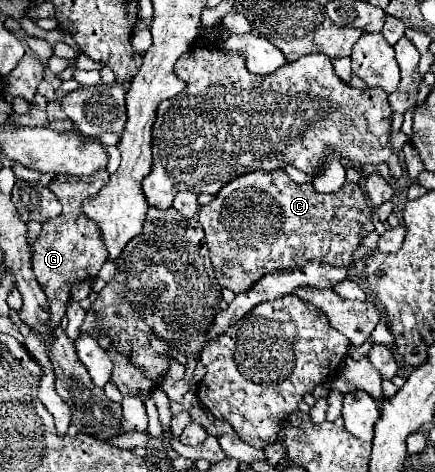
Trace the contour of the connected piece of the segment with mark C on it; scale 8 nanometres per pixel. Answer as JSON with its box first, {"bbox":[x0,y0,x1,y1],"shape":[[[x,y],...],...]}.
{"bbox":[197,169,375,293],"shape":[[[283,169],[253,171],[229,181],[209,205],[199,209],[197,219],[205,231],[215,277],[221,287],[227,287],[233,293],[247,291],[269,271],[305,267],[309,259],[321,259],[321,263],[329,263],[333,267],[347,267],[353,261],[353,253],[361,247],[361,241],[375,229],[371,223],[371,209],[359,185],[345,183],[341,191],[323,195],[317,193],[311,183],[293,183]]]}

